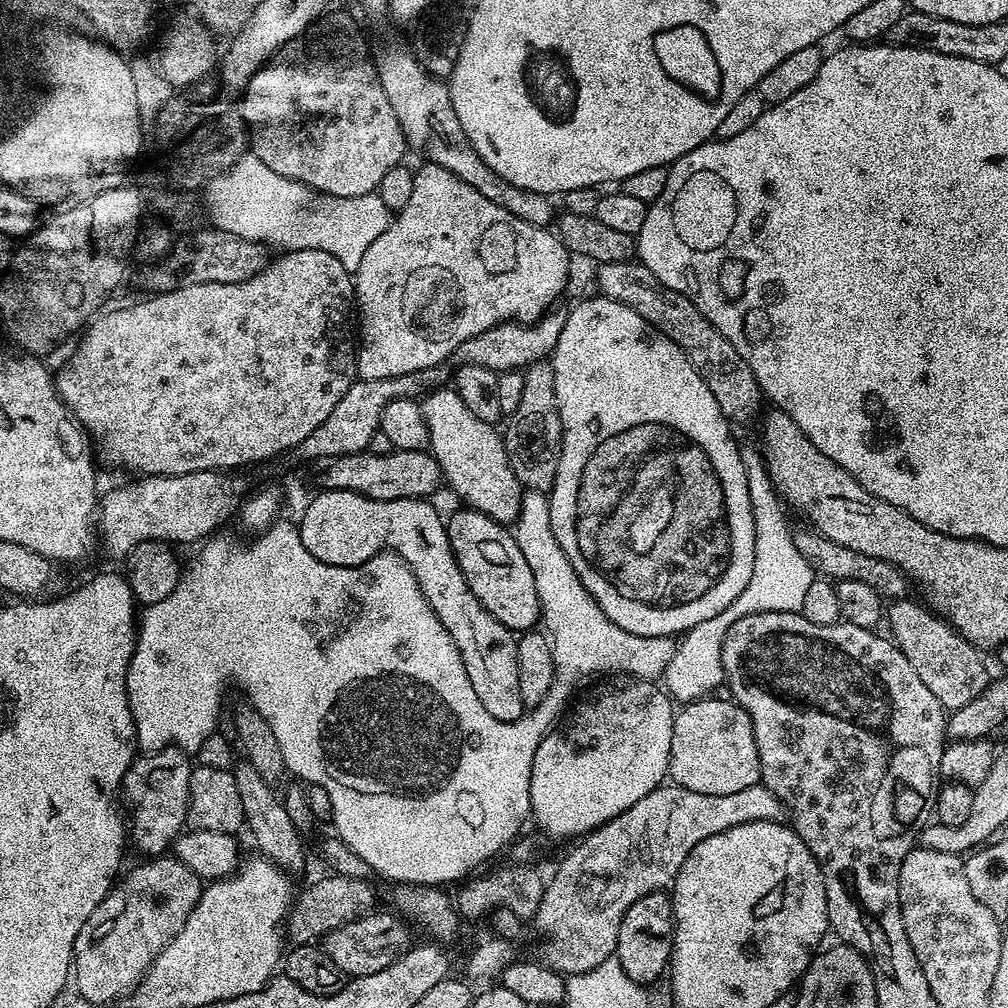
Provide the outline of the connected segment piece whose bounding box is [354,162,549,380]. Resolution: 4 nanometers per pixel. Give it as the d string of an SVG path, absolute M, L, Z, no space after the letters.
M427 162L421 163L421 165L420 169L417 167L413 171L413 190L410 202L406 203L404 209L397 211L388 228L382 230L382 234L378 234L378 238L374 238L374 242L370 242L370 250L366 250L366 254L362 254L362 262L354 273L354 304L358 309L358 340L362 345L356 354L356 374L362 380L381 380L443 365L444 359L452 351L453 355L470 338L499 324L528 322L549 311L545 304L528 304L528 300L524 300L524 296L516 296L516 292L512 292L512 288L508 288L508 284L504 284L504 280L492 280L492 248L488 248L488 244L492 244L492 232L488 232L488 228L492 228L492 220L500 220L500 216L504 216L502 206L494 206L494 202L490 202L490 198L482 198L482 194L478 194L478 190L474 190L474 186L466 186L466 182L462 182L462 178L450 174L450 170Z

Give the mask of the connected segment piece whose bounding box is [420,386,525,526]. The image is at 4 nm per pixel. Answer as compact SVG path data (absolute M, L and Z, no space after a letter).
M448 386L429 391L423 397L420 409L426 418L430 451L440 463L440 475L447 487L449 484L475 512L486 514L505 526L515 525L522 510L525 489L510 466L503 435L493 425L470 414L466 402Z

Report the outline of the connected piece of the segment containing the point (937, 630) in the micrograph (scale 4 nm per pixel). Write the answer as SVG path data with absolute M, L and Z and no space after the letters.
M912 598L891 601L886 608L887 631L906 662L914 666L914 674L922 678L924 685L930 689L930 694L938 698L941 706L946 710L964 707L982 694L990 681L990 674L984 669L984 660L980 657L983 656L981 649L974 647L967 638L923 603L920 604L915 604Z

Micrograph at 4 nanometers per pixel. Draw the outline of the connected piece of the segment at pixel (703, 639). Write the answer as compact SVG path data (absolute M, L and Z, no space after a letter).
M744 446L740 448L740 457L742 466L746 470L750 506L756 519L754 571L750 574L750 582L746 584L742 594L726 611L692 627L677 643L677 648L671 656L662 680L668 694L675 701L684 704L709 695L712 688L723 683L724 668L721 666L721 647L730 626L738 618L748 617L754 612L798 612L807 588L814 579L812 567L808 565L806 558L802 558L802 554L798 554L794 546L793 529L788 528L784 522L784 514L780 510L782 502L774 489L761 453Z

